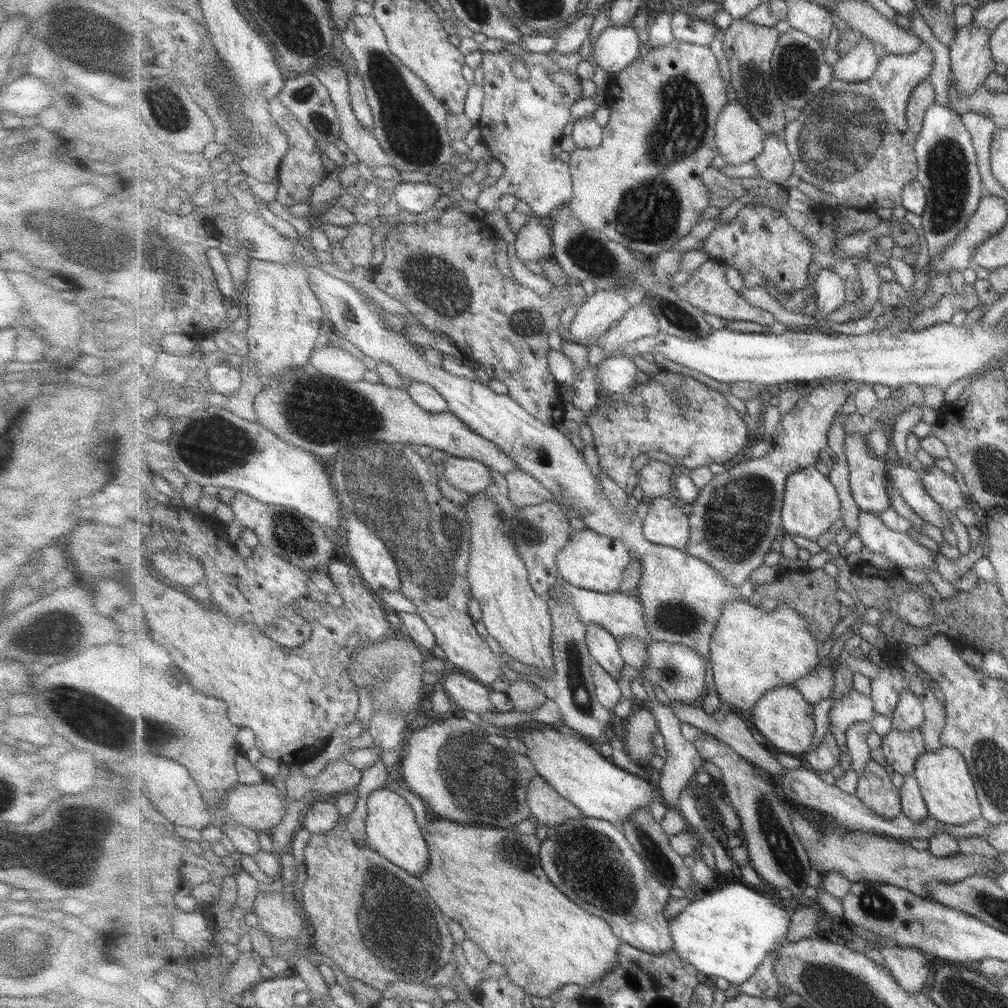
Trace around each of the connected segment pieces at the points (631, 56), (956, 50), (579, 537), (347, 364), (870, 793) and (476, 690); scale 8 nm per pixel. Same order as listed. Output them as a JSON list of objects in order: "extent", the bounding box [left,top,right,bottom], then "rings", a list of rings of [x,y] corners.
[{"extent":[590,24,641,77],"rings":[[[609,24],[597,37],[590,62],[612,77],[638,59],[641,44],[637,29]]]},{"extent":[949,25,996,95],"rings":[[[967,25],[958,30],[953,44],[949,47],[951,77],[964,95],[973,94],[995,70],[996,62],[990,47],[991,35],[990,30]]]},{"extent":[556,528,632,594],"rings":[[[585,528],[571,532],[570,541],[560,550],[556,559],[558,576],[564,582],[582,589],[609,594],[620,592],[632,556],[628,546],[620,539],[609,538]]]},{"extent":[310,345,365,381],"rings":[[[323,345],[314,350],[310,363],[321,371],[323,375],[349,381],[363,381],[365,376],[365,362],[355,358],[341,349],[331,345]]]},{"extent":[856,758,902,819],"rings":[[[871,758],[871,763],[863,772],[863,775],[858,776],[856,795],[877,814],[887,817],[888,819],[897,818],[902,813],[902,798],[900,797],[900,789],[897,789],[893,782],[891,782],[891,775],[885,772],[885,768],[873,761]]]},{"extent":[443,670,496,716],"rings":[[[445,670],[443,674],[445,692],[460,709],[481,716],[496,712],[489,686],[472,680],[462,672]]]}]

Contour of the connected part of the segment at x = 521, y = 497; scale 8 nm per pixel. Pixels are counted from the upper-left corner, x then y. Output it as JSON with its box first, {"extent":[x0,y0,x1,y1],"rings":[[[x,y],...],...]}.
{"extent":[506,470,555,507],"rings":[[[514,470],[506,474],[508,495],[516,507],[539,505],[555,501],[553,493],[545,488],[534,476],[523,470]]]}

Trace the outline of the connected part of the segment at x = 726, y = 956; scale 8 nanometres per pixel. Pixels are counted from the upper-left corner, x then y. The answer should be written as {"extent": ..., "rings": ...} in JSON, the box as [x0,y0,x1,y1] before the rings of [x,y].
{"extent":[670,883,792,985],"rings":[[[731,883],[722,889],[706,892],[701,897],[683,909],[674,919],[670,920],[670,931],[674,942],[674,951],[706,978],[723,978],[731,984],[739,985],[754,977],[755,972],[767,955],[778,945],[780,938],[787,937],[792,916],[783,909],[783,906],[774,903],[774,900],[761,895],[756,888],[747,884]]]}

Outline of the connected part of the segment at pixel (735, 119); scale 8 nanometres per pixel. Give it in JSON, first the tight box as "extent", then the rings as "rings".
{"extent":[716,102,766,165],"rings":[[[730,102],[717,119],[716,143],[719,155],[729,165],[745,164],[763,152],[766,132],[745,105]]]}

